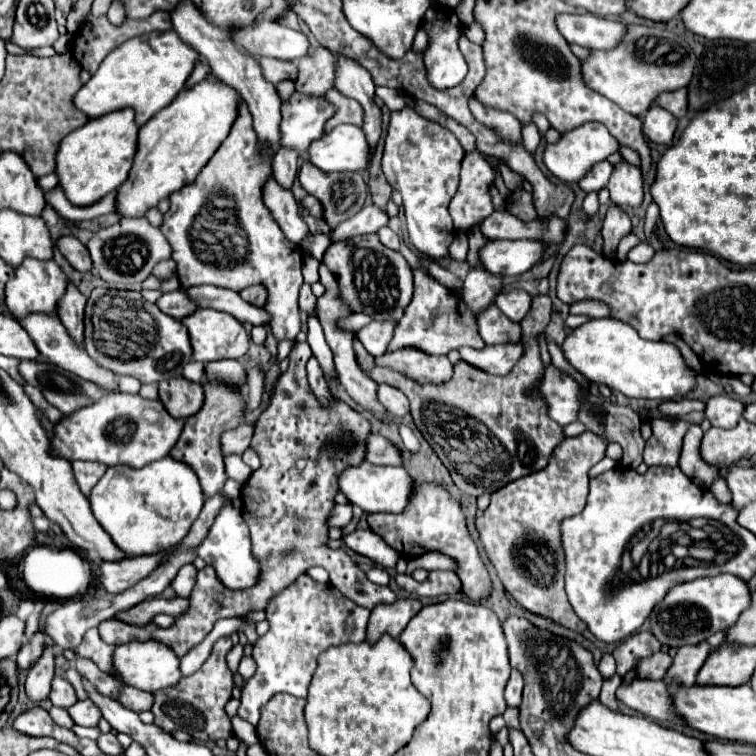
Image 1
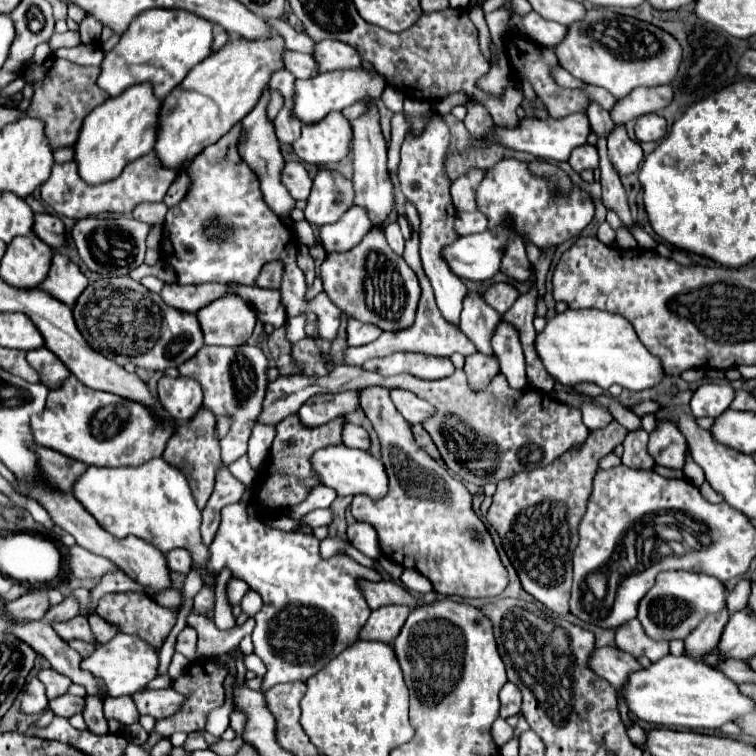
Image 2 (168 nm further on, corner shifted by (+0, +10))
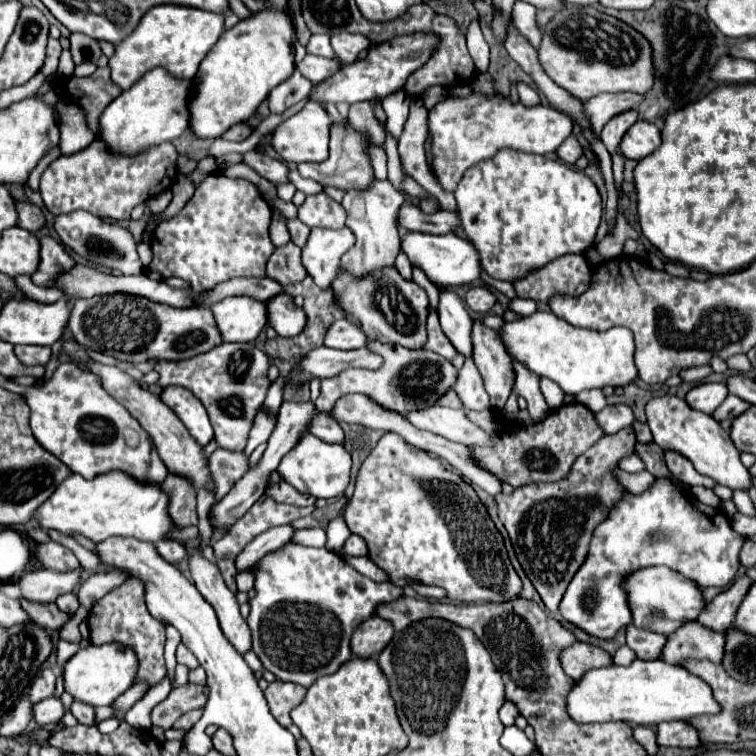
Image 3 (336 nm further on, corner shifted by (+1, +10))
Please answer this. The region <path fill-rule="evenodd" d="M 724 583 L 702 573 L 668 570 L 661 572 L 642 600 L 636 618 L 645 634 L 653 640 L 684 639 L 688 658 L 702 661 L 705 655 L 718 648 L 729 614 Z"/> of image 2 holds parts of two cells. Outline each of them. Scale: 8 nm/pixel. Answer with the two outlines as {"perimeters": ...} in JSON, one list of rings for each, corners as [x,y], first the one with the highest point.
{"perimeters":[[[[668,570],[661,572],[642,600],[636,618],[645,634],[653,640],[685,639],[706,616],[726,607],[724,583],[702,573]]],[[[727,607],[721,612],[706,616],[694,630],[684,639],[685,653],[688,658],[702,661],[705,655],[718,648],[724,628],[728,624],[729,614]]]]}

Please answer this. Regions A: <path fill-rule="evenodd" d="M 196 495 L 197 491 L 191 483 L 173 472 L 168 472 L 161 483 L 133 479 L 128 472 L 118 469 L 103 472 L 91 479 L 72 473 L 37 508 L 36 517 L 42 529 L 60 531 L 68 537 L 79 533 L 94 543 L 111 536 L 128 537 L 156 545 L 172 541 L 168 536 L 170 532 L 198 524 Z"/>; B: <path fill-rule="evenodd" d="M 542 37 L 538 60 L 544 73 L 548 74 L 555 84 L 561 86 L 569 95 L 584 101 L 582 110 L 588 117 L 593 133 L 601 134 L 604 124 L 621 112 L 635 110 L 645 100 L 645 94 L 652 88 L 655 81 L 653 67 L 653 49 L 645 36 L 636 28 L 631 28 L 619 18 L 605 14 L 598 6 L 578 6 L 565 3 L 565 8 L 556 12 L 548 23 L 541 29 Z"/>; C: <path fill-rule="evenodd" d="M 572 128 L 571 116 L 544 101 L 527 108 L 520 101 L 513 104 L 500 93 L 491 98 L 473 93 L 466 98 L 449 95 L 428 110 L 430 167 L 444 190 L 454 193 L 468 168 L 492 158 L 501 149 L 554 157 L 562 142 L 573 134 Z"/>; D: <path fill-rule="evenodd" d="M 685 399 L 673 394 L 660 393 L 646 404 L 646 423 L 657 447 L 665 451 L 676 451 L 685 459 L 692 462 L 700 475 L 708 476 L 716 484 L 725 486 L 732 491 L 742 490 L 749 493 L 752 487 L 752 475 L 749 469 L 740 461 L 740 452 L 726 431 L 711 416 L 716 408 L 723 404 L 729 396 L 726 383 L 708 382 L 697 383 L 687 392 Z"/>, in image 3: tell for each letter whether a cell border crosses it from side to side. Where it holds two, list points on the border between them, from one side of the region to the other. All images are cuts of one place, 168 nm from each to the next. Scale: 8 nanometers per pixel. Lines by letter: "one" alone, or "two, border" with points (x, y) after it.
A: two, border (161, 483), (163, 490), (168, 495), (167, 512), (180, 528)
B: two, border (644, 95), (635, 91), (602, 92), (590, 96), (584, 101)
C: one
D: two, border (685, 398), (685, 401), (692, 408), (710, 415)

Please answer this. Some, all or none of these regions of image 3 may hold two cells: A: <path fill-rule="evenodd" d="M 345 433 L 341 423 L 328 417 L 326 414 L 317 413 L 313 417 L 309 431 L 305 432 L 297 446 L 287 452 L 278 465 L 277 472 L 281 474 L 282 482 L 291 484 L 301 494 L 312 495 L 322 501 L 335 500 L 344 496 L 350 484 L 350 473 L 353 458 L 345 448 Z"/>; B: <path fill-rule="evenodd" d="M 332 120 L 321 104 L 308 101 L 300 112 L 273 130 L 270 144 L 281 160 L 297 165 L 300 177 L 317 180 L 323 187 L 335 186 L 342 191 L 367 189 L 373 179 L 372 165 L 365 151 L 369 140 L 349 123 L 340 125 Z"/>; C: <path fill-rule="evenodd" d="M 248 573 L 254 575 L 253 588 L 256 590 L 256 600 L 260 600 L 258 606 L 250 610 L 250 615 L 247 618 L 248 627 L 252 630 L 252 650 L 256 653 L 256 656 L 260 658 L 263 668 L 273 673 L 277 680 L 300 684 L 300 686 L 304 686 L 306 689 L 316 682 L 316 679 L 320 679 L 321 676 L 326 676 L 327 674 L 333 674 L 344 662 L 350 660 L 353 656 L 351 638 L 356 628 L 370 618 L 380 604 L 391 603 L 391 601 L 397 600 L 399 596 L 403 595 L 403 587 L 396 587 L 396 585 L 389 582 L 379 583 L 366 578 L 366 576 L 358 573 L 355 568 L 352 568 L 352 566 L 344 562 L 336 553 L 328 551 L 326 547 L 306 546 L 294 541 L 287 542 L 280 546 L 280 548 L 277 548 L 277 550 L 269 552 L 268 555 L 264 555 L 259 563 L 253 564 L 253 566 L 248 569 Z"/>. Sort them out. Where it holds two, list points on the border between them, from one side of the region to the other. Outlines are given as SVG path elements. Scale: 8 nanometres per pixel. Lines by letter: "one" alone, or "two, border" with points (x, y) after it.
A: two, border (308, 431), (328, 442), (339, 442), (342, 444)
B: two, border (333, 123), (330, 128), (327, 157), (320, 161), (306, 161), (297, 165)
C: one

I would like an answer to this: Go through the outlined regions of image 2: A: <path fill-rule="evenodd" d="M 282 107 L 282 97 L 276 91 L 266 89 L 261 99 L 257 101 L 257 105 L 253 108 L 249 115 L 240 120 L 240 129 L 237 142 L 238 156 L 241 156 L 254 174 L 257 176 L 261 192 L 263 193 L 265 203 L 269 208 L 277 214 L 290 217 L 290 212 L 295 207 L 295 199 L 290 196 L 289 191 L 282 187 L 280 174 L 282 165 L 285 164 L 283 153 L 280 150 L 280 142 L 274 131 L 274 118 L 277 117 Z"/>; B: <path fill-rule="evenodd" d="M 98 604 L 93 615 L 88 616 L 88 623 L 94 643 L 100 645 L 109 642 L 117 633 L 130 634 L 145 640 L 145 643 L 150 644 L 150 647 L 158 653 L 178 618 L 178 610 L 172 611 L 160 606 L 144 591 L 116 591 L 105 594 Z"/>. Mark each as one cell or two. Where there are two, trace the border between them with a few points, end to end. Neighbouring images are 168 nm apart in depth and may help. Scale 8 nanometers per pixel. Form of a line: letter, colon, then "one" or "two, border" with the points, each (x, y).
A: two, border (270, 91), (265, 110), (266, 117), (272, 122)
B: two, border (93, 613), (110, 623), (118, 632)

